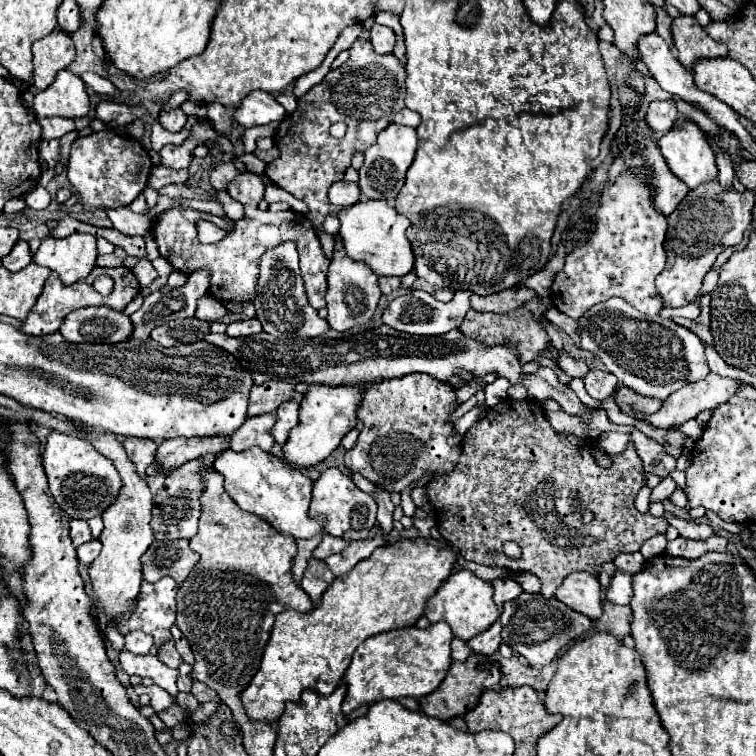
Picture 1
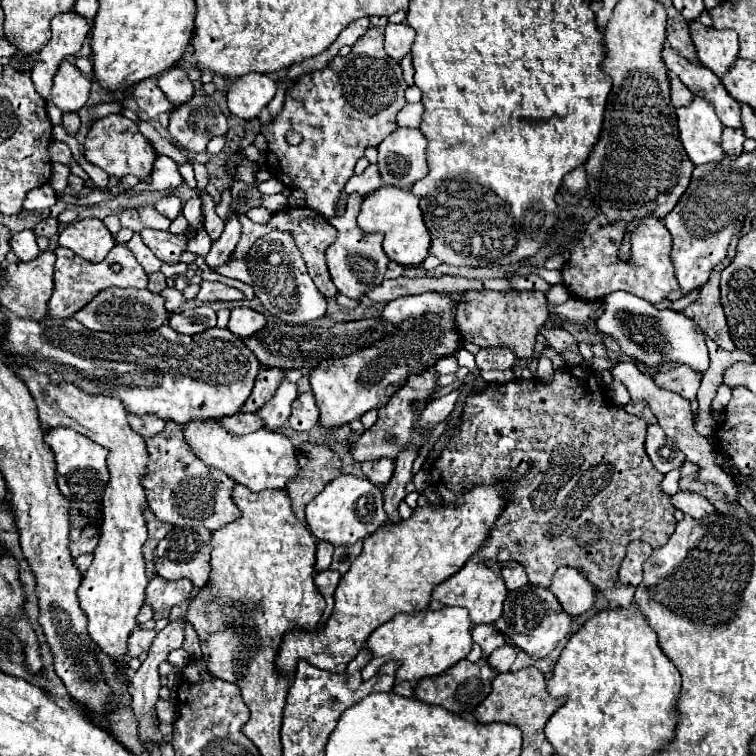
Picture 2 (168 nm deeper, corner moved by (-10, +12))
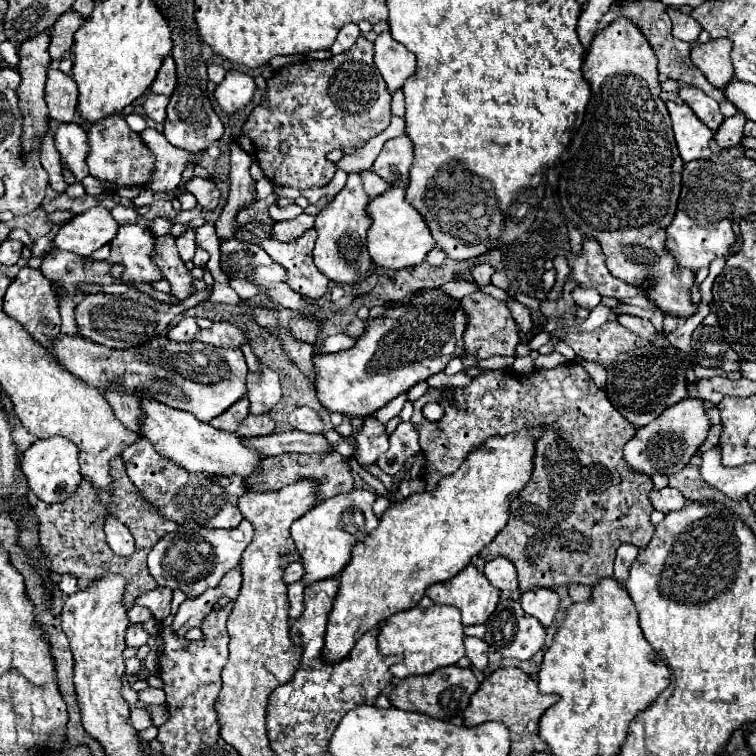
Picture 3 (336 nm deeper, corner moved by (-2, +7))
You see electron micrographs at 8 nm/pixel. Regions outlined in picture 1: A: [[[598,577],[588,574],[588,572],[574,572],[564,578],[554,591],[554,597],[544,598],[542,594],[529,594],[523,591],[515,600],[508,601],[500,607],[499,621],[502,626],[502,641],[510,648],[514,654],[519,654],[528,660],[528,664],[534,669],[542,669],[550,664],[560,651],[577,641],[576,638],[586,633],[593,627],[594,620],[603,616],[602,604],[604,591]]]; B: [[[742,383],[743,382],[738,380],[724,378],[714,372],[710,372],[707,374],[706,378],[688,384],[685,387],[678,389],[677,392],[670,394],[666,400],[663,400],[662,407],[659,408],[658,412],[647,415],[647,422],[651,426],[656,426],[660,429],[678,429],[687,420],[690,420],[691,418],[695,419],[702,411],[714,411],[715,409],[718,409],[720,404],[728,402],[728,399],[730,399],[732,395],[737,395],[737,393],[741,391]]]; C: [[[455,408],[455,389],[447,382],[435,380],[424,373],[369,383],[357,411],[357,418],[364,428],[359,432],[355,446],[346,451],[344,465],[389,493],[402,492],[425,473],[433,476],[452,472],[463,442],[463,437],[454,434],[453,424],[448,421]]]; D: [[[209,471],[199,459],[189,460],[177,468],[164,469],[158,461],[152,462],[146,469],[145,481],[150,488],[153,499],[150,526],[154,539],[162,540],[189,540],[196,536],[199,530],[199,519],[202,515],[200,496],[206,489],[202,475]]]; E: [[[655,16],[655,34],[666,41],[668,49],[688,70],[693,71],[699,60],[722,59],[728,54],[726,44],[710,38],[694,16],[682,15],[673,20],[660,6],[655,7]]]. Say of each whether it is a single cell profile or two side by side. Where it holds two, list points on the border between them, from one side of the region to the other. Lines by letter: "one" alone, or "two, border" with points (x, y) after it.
A: two, border (552, 597), (571, 609), (586, 615), (592, 621)
B: one
C: one
D: one
E: two, border (673, 20), (670, 25), (670, 33), (675, 53)

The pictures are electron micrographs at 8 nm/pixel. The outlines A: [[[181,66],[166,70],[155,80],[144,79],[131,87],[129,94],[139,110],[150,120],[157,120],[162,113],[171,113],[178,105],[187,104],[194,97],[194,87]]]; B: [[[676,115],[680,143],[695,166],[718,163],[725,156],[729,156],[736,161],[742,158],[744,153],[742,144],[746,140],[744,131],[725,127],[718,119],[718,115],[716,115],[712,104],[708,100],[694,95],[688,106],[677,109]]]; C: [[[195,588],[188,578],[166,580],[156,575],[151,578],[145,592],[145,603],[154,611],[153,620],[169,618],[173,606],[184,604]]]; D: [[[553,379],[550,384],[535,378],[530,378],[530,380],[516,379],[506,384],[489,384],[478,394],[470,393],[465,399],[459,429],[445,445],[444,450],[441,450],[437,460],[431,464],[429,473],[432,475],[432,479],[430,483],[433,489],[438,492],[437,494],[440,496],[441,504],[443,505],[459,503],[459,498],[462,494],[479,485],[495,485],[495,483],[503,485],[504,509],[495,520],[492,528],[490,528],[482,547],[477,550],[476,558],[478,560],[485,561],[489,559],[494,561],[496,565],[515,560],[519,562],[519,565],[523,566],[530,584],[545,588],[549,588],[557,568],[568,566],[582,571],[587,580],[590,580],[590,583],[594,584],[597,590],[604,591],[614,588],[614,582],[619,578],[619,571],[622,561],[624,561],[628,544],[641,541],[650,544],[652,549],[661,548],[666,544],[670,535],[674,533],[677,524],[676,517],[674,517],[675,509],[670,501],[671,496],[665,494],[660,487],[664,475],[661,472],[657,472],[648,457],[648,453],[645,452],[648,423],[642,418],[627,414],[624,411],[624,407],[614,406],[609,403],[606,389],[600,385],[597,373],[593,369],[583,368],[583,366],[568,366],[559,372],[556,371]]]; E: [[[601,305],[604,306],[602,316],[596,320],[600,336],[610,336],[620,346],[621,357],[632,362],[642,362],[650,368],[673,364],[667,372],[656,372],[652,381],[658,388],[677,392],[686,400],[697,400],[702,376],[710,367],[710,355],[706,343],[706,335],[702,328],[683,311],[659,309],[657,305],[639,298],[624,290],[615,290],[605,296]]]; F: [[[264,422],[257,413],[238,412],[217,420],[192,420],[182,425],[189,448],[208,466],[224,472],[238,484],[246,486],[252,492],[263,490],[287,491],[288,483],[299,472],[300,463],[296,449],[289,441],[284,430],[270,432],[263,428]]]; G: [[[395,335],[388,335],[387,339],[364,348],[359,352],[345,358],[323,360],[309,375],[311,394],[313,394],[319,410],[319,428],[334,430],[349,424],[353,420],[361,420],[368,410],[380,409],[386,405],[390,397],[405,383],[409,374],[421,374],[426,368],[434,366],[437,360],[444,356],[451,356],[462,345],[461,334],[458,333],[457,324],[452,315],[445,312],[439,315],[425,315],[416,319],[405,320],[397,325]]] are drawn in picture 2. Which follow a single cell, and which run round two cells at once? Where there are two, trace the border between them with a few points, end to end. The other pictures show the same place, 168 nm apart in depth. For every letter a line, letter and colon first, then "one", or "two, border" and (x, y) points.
A: two, border (155, 79), (159, 89), (174, 106)
B: two, border (725, 127), (720, 136), (720, 144), (725, 155)
C: one
D: one
E: two, border (674, 367), (685, 364), (702, 374)
F: two, border (217, 420), (227, 431), (237, 435), (256, 431), (262, 427)
G: one

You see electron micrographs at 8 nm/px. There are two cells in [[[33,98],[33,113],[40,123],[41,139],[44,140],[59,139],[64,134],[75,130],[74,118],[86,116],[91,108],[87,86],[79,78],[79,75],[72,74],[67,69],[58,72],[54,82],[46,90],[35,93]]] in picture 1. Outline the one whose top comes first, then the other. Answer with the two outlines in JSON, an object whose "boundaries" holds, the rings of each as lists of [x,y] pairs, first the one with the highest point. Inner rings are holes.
{"boundaries":[[[[61,70],[54,82],[33,97],[33,113],[37,119],[62,117],[80,118],[90,111],[87,86],[69,70]]],[[[50,117],[38,119],[38,123],[42,128],[41,139],[53,140],[53,138],[62,138],[64,134],[68,134],[75,130],[74,119],[62,117]]]]}

